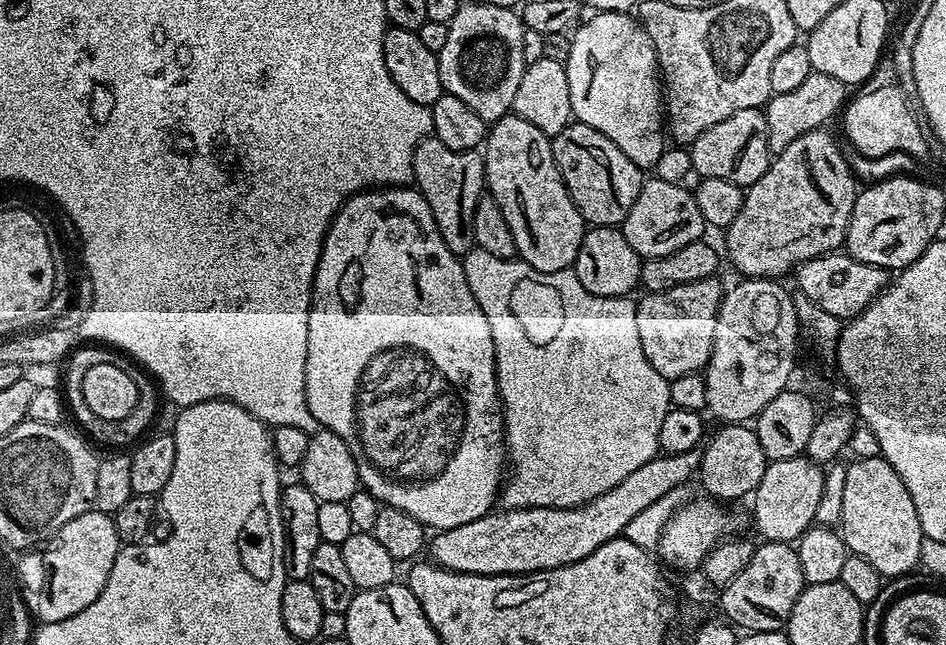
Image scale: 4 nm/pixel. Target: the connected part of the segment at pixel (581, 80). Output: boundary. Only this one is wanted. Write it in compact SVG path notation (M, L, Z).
M598 12L589 17L571 33L570 56L564 65L570 78L573 117L610 138L630 162L648 170L663 158L664 136L666 140L662 77L654 42L635 15Z

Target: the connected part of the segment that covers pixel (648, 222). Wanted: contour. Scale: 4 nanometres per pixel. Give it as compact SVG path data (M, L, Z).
M648 178L640 188L634 206L630 206L630 214L626 214L622 231L630 247L644 260L649 260L662 258L662 254L674 254L674 250L682 250L682 246L690 246L690 242L705 235L706 225L691 187L683 188L672 180Z

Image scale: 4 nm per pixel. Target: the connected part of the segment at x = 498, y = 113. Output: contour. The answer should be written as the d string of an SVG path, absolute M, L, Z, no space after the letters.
M464 2L447 25L446 46L442 46L438 54L445 93L462 98L462 102L485 122L495 122L509 115L526 67L522 54L525 27L519 11L494 6L490 2Z

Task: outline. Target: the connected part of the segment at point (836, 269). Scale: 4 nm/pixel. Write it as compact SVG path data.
M844 250L828 252L825 256L815 256L802 262L794 270L795 276L798 292L841 322L865 312L890 283L889 269L858 262Z

